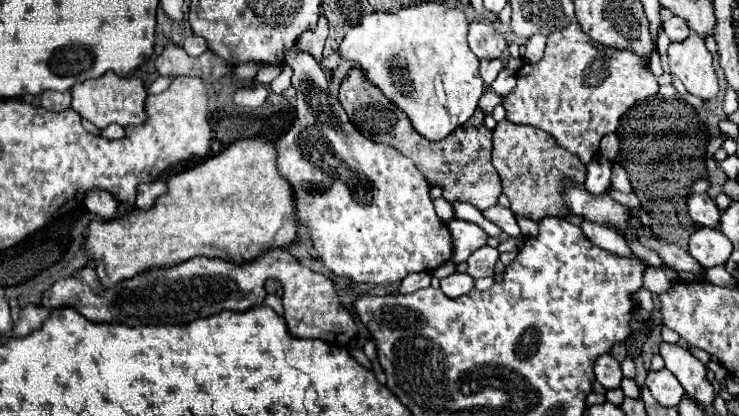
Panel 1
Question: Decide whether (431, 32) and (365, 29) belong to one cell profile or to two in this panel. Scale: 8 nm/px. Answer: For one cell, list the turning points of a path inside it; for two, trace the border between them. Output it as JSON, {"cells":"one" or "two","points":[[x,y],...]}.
{"cells":"one","points":[[398,32]]}

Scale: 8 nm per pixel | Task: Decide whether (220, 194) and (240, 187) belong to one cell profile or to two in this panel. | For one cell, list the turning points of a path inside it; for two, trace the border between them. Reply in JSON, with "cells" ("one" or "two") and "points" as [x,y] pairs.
{"cells":"one","points":[[230,186]]}

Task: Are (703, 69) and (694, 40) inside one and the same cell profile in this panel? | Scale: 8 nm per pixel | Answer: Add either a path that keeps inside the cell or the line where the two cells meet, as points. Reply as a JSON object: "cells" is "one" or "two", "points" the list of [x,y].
{"cells":"one","points":[[700,55]]}

